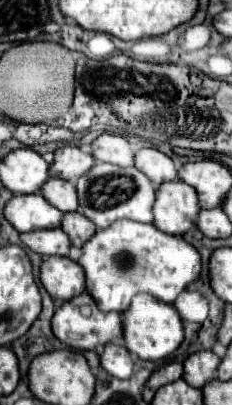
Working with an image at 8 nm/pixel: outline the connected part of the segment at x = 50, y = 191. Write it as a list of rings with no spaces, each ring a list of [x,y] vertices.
[[[48,179],[42,187],[40,187],[42,197],[48,199],[48,203],[54,203],[54,207],[58,207],[60,211],[76,211],[78,207],[78,195],[76,195],[76,187],[74,183],[66,181],[66,179]]]

